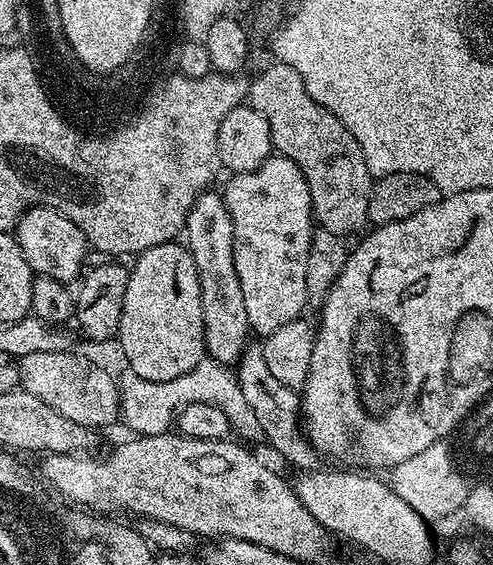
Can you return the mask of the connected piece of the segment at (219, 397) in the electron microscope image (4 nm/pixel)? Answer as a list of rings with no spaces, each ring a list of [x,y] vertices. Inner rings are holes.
[[[207,355],[201,358],[187,375],[179,375],[175,379],[166,381],[152,381],[143,379],[131,371],[120,374],[119,388],[121,391],[121,416],[120,420],[130,429],[130,434],[150,437],[160,433],[170,432],[175,421],[175,404],[184,402],[211,403],[211,407],[219,407],[223,415],[227,415],[230,430],[238,438],[257,437],[259,430],[255,411],[251,411],[251,403],[243,399],[243,391],[237,382],[236,372],[232,368],[218,364]]]

